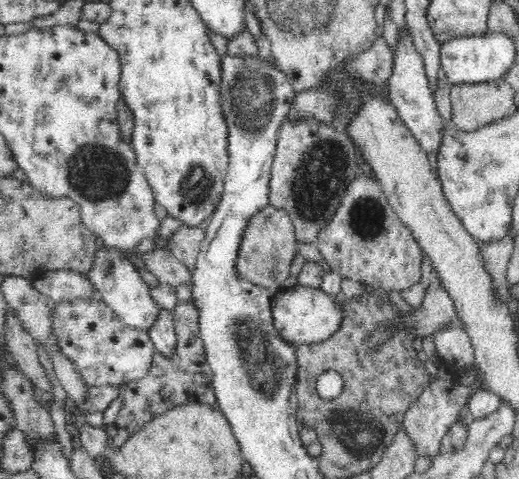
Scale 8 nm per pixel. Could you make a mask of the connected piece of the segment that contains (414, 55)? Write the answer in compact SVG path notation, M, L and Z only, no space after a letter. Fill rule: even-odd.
M407 21L403 28L399 28L397 37L395 67L393 75L388 79L389 101L395 106L399 117L411 131L413 138L421 146L421 149L427 153L437 153L441 145L443 145L445 129L448 126L437 109L434 94L427 78L425 62L421 58L420 51L415 47L413 36L411 36L411 28L409 28Z

